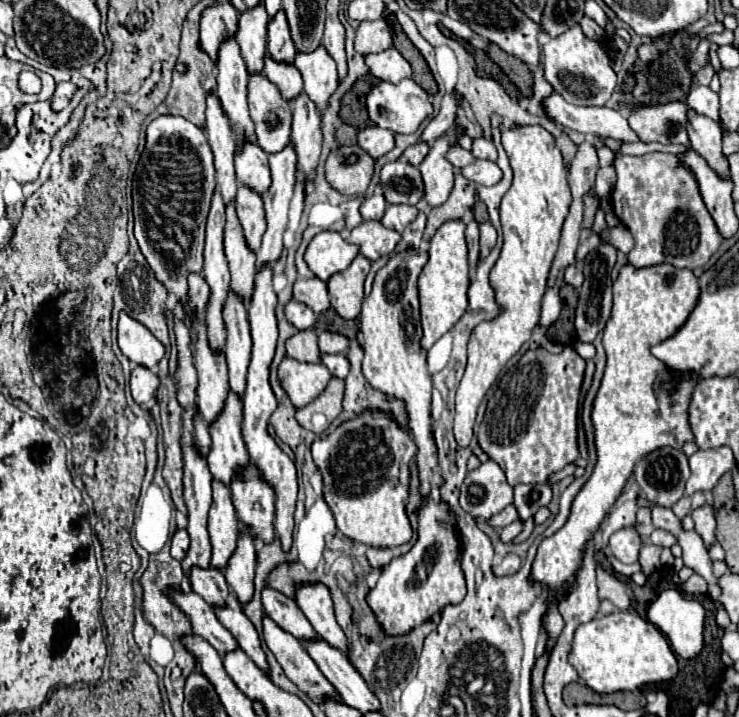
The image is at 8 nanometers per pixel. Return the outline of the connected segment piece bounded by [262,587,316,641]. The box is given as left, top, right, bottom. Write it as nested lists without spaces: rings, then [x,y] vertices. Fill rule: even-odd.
[[[264,587],[262,605],[264,605],[264,613],[272,617],[284,631],[292,633],[296,639],[302,641],[302,639],[316,637],[316,631],[312,631],[312,625],[308,623],[300,607],[296,607],[296,601],[286,597],[284,593],[272,587]]]

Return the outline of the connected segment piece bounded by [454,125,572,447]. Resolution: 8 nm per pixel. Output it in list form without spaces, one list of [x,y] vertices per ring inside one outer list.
[[[500,125],[502,145],[508,153],[514,181],[500,205],[500,221],[504,233],[504,245],[496,265],[490,271],[490,283],[496,289],[496,301],[500,303],[502,313],[488,321],[480,323],[468,343],[468,367],[456,391],[456,419],[454,435],[458,445],[466,447],[472,439],[472,429],[476,421],[476,411],[484,399],[490,385],[496,381],[502,367],[508,359],[518,353],[520,345],[530,339],[532,329],[538,325],[540,299],[546,291],[546,277],[550,263],[558,249],[562,223],[568,215],[572,201],[568,187],[568,171],[562,161],[560,149],[554,143],[554,137],[540,125]]]

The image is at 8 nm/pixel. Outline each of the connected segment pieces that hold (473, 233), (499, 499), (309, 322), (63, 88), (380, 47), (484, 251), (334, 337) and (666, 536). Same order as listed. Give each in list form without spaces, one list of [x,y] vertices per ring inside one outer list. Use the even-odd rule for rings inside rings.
[[[474,219],[466,223],[466,243],[468,243],[470,265],[474,267],[478,263],[478,223]]]
[[[486,461],[466,475],[460,489],[460,507],[472,517],[488,519],[510,503],[512,487],[494,461]]]
[[[294,299],[286,303],[284,315],[286,315],[288,323],[292,323],[296,329],[310,329],[316,321],[316,313],[312,309],[308,309],[306,305],[294,301]]]
[[[60,83],[54,91],[54,97],[52,97],[52,107],[58,111],[62,107],[68,105],[68,101],[72,99],[72,93],[74,93],[74,85],[72,83]]]
[[[384,19],[378,21],[362,21],[356,29],[356,41],[354,49],[360,55],[370,55],[370,53],[382,53],[392,45],[392,35]]]
[[[490,221],[480,223],[480,259],[484,259],[496,243],[496,229]]]
[[[324,331],[318,337],[320,337],[318,345],[320,345],[322,353],[346,353],[346,349],[348,349],[348,337],[344,337],[340,333]]]
[[[654,529],[650,539],[652,539],[654,545],[660,545],[660,547],[672,547],[676,543],[676,539],[668,531],[664,531],[664,529]]]

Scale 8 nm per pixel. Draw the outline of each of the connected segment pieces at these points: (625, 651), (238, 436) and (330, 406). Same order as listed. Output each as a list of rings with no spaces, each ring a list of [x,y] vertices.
[[[634,609],[614,611],[580,625],[574,633],[568,661],[578,671],[580,679],[584,679],[584,683],[596,693],[632,691],[646,683],[668,681],[678,673],[676,655],[672,653],[670,643]]]
[[[230,389],[224,411],[208,425],[212,447],[206,455],[212,475],[226,485],[236,467],[248,463],[248,451],[242,439],[242,399]]]
[[[332,377],[328,387],[320,393],[320,397],[316,397],[312,403],[308,403],[306,407],[296,409],[296,421],[314,433],[322,433],[332,421],[334,417],[342,411],[342,393],[344,393],[344,381],[338,377]]]

